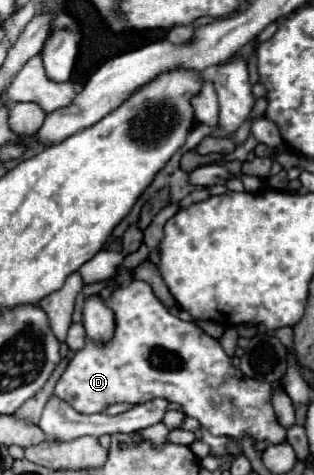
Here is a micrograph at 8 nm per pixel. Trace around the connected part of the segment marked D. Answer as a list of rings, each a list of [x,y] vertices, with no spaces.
[[[133,280],[129,286],[117,288],[109,298],[109,306],[115,312],[115,336],[107,344],[93,342],[91,348],[75,352],[55,386],[53,394],[57,398],[69,402],[69,406],[73,406],[81,414],[97,414],[103,412],[107,406],[119,402],[143,404],[153,398],[165,398],[179,404],[187,416],[197,418],[199,424],[213,436],[231,436],[235,440],[243,440],[245,436],[249,436],[257,442],[267,440],[271,444],[279,444],[285,440],[287,430],[277,422],[271,406],[271,385],[265,380],[245,378],[243,372],[231,364],[229,356],[215,338],[201,332],[197,324],[183,322],[175,314],[167,312],[167,308],[155,298],[147,282]]]

